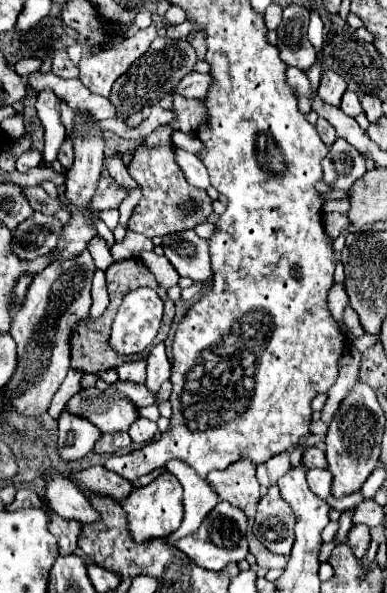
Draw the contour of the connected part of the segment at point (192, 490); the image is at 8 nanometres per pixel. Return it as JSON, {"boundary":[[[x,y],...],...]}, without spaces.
{"boundary":[[[170,461],[166,469],[170,473],[174,473],[178,477],[180,485],[184,487],[184,509],[186,509],[184,521],[176,533],[166,537],[166,541],[170,541],[174,545],[178,539],[198,531],[204,517],[216,507],[218,495],[212,489],[212,485],[208,485],[204,479],[196,477],[196,473],[192,473],[188,469],[188,465],[184,465],[182,461]]]}

